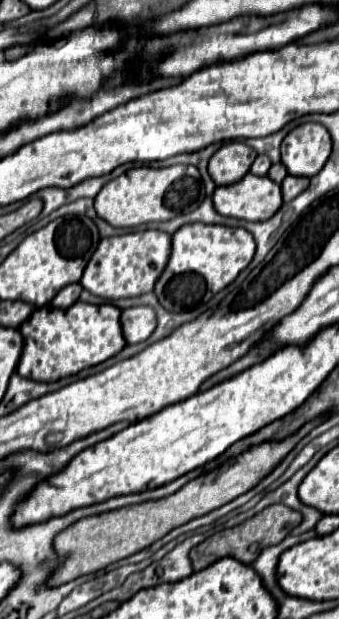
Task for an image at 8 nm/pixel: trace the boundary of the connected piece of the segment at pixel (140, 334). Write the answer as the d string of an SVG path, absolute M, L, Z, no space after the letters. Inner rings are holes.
M127 307L121 311L121 331L127 343L145 341L157 327L151 307Z

